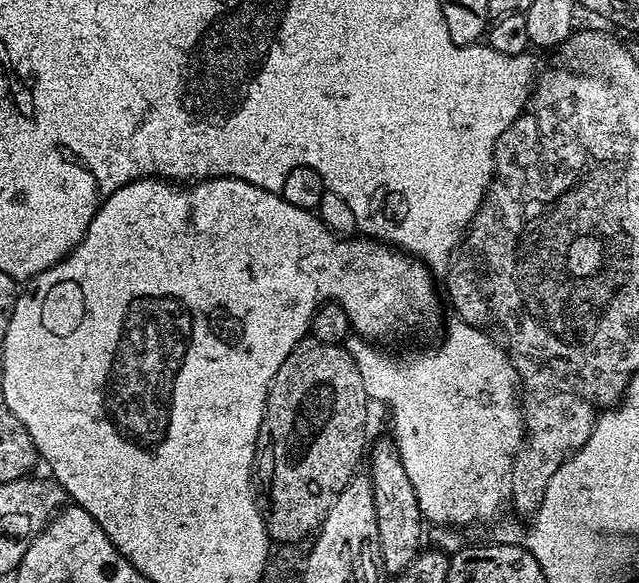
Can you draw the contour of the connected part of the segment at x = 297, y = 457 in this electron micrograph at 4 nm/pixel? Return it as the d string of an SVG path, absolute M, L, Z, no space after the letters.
M307 336L280 364L280 372L270 381L256 447L261 465L263 462L270 473L270 507L265 507L264 517L266 533L275 543L298 544L306 540L302 538L309 539L321 527L338 494L359 473L358 465L363 465L368 450L366 402L368 395L364 380L360 380L360 368L356 368L356 360L352 360L345 345L320 344L320 340Z

